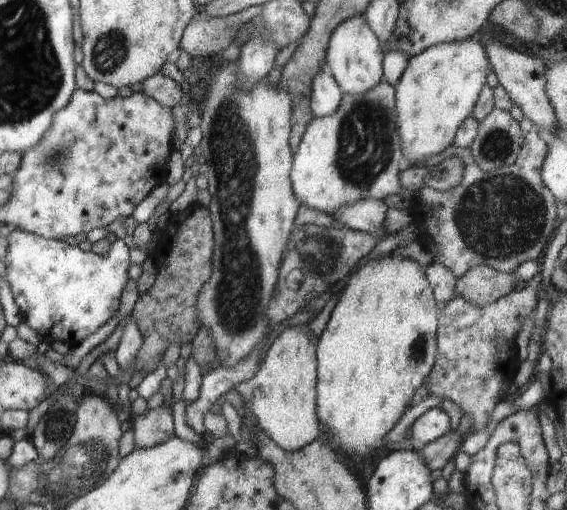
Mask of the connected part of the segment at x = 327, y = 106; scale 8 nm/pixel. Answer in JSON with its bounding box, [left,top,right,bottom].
[311,68,343,117]

